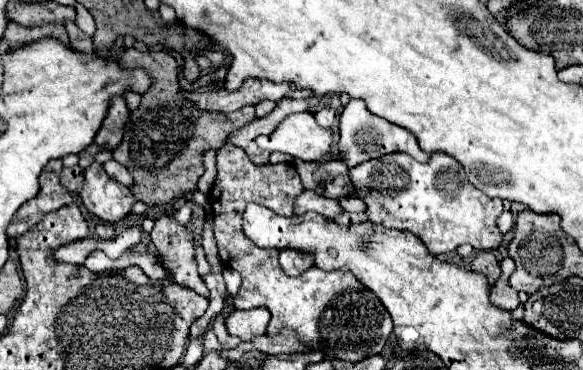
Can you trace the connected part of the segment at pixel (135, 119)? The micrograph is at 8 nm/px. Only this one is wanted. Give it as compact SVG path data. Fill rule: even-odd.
M127 48L119 58L119 64L127 70L145 70L153 78L153 84L167 84L165 88L151 86L141 94L139 108L129 114L129 120L125 124L123 146L119 144L113 150L113 158L129 168L135 178L135 186L131 190L141 202L147 204L165 204L175 198L183 198L189 192L195 192L197 180L203 174L201 154L207 148L221 148L223 144L227 144L231 132L241 130L245 124L253 122L257 118L255 106L249 104L229 114L199 110L177 86L175 66L171 66L175 64L175 58L165 52L139 52L135 48Z

